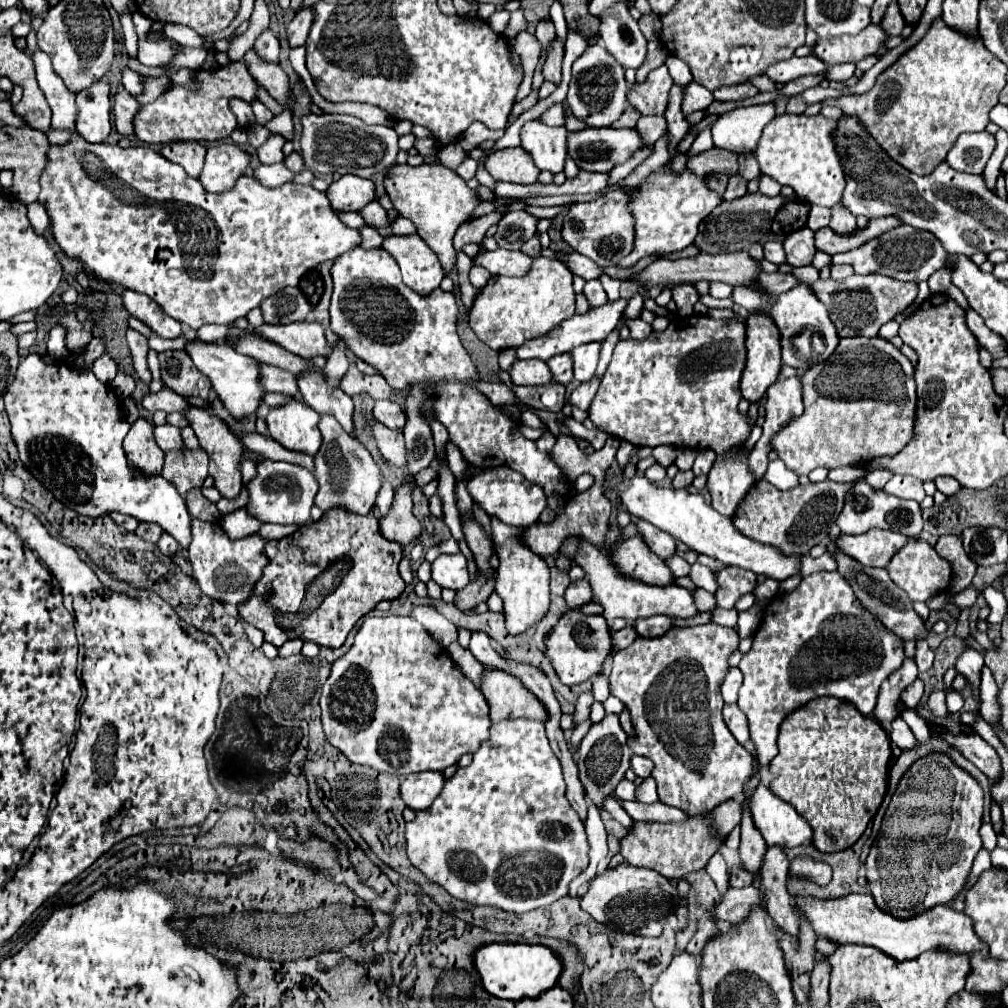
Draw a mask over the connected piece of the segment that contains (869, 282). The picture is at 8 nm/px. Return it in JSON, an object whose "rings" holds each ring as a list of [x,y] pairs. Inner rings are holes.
{"rings":[[[879,273],[851,275],[843,281],[819,279],[817,283],[811,283],[811,289],[817,293],[821,303],[825,303],[829,317],[835,323],[837,333],[841,337],[853,337],[853,335],[875,337],[879,333],[879,327],[883,323],[891,321],[899,311],[909,307],[917,295],[917,283],[889,279],[889,277],[879,275]]]}

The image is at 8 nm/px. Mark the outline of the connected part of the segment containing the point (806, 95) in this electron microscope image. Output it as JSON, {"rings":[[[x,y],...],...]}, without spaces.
{"rings":[[[813,87],[813,89],[807,89],[807,91],[803,91],[801,93],[801,99],[807,103],[807,105],[813,105],[813,103],[819,103],[819,101],[823,101],[823,99],[827,99],[827,97],[841,97],[841,95],[845,95],[845,93],[839,93],[839,91],[835,91],[835,89],[821,89],[821,87]]]}

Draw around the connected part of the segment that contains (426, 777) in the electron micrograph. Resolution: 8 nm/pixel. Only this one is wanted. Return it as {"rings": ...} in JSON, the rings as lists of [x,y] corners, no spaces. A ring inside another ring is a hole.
{"rings":[[[413,773],[401,783],[401,797],[407,807],[419,811],[429,807],[445,785],[443,773]]]}

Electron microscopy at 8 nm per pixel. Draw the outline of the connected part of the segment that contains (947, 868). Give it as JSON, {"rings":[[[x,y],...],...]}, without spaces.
{"rings":[[[929,753],[917,759],[901,777],[895,793],[891,795],[885,811],[879,835],[871,845],[865,861],[867,885],[875,903],[895,915],[913,917],[935,905],[949,905],[963,889],[975,855],[979,853],[981,837],[979,827],[983,823],[983,789],[975,777],[963,771],[949,755]]]}

